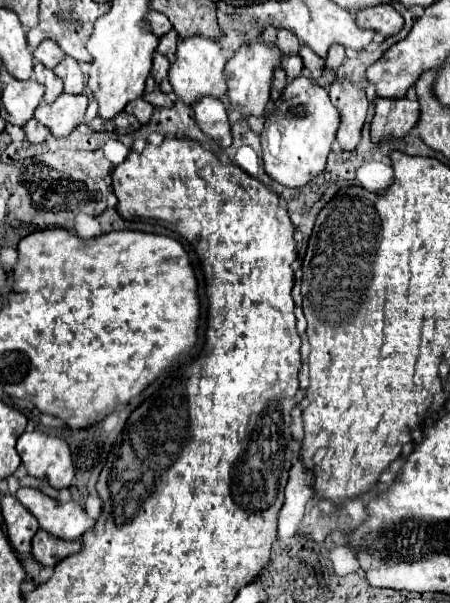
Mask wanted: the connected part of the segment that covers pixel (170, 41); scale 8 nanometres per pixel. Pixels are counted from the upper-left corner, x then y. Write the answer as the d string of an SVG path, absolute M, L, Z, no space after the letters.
M172 29L172 31L168 31L164 37L160 37L160 45L158 45L156 51L162 53L162 55L166 55L168 51L174 51L176 45L178 45L178 33Z

